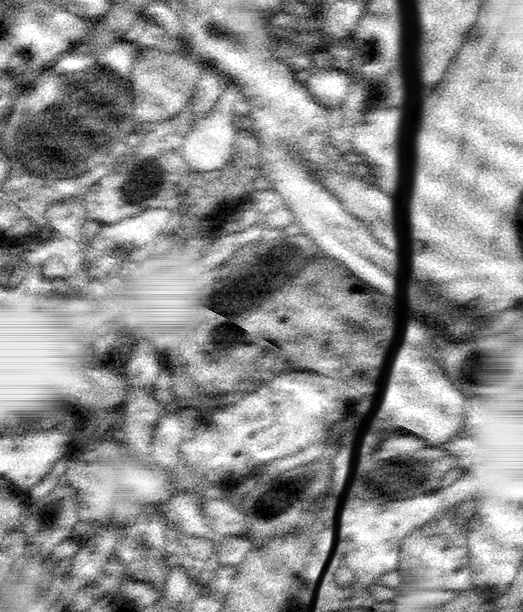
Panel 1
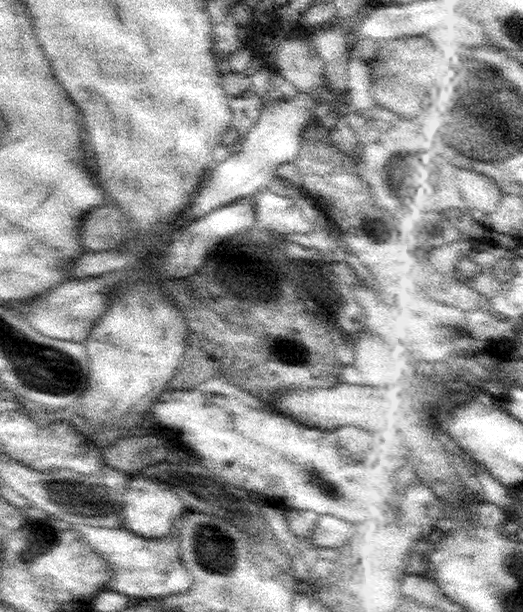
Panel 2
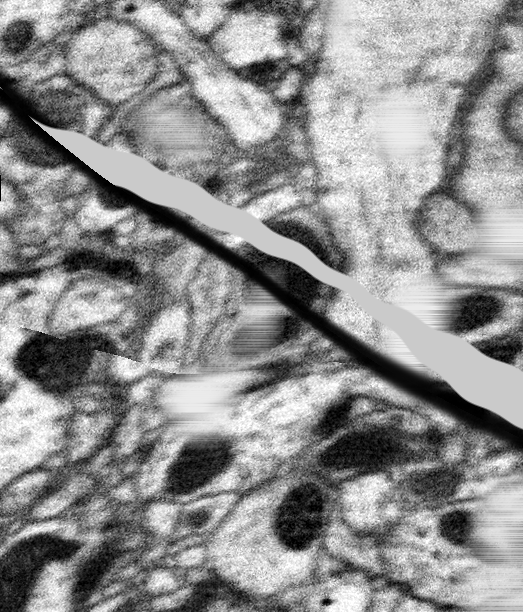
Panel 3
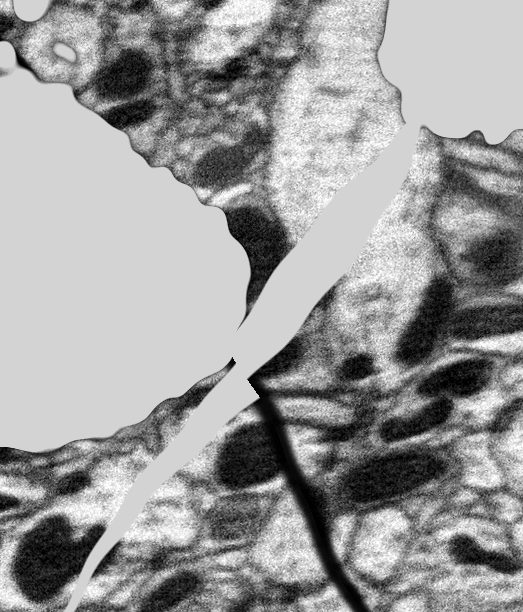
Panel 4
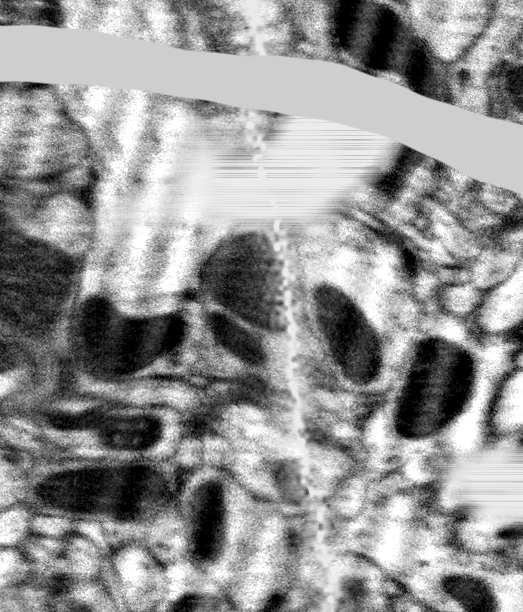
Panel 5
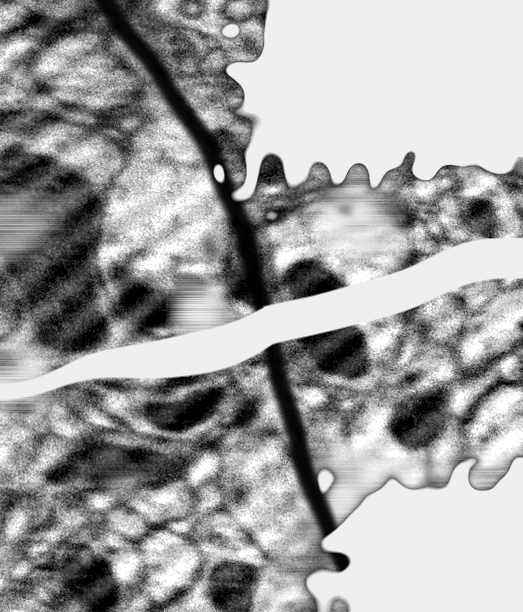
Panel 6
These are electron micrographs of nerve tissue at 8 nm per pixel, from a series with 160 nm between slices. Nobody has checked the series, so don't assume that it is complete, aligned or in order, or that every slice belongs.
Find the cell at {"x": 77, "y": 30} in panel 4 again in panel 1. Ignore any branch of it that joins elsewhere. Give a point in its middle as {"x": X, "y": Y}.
{"x": 161, "y": 83}

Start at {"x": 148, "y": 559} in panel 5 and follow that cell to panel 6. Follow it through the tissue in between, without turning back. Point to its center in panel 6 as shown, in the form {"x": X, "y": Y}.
{"x": 173, "y": 561}

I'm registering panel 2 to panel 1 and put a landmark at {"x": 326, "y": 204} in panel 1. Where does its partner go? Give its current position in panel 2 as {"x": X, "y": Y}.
{"x": 234, "y": 200}

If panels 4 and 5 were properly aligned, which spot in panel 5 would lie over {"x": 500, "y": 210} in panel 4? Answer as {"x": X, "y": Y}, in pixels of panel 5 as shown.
{"x": 29, "y": 232}

